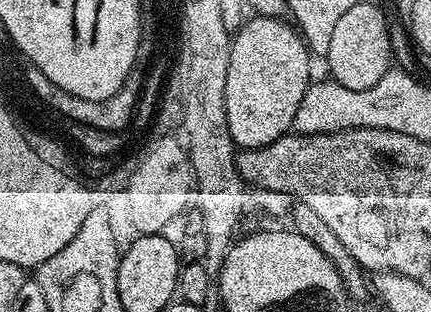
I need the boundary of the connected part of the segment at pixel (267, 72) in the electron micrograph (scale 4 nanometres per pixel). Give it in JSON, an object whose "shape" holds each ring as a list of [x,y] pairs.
{"shape":[[[252,16],[234,34],[229,76],[225,76],[225,116],[236,147],[256,150],[294,127],[297,104],[313,81],[311,61],[302,34],[283,18]]]}

